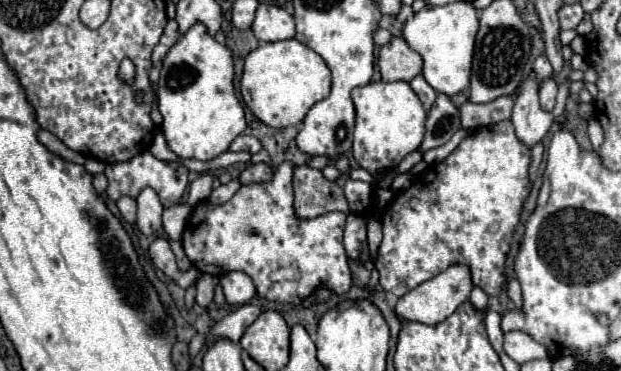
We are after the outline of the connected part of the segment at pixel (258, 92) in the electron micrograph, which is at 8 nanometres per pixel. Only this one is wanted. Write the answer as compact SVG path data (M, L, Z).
M297 39L261 43L245 59L241 97L245 105L269 127L289 127L305 119L307 111L331 91L331 71L321 55Z

